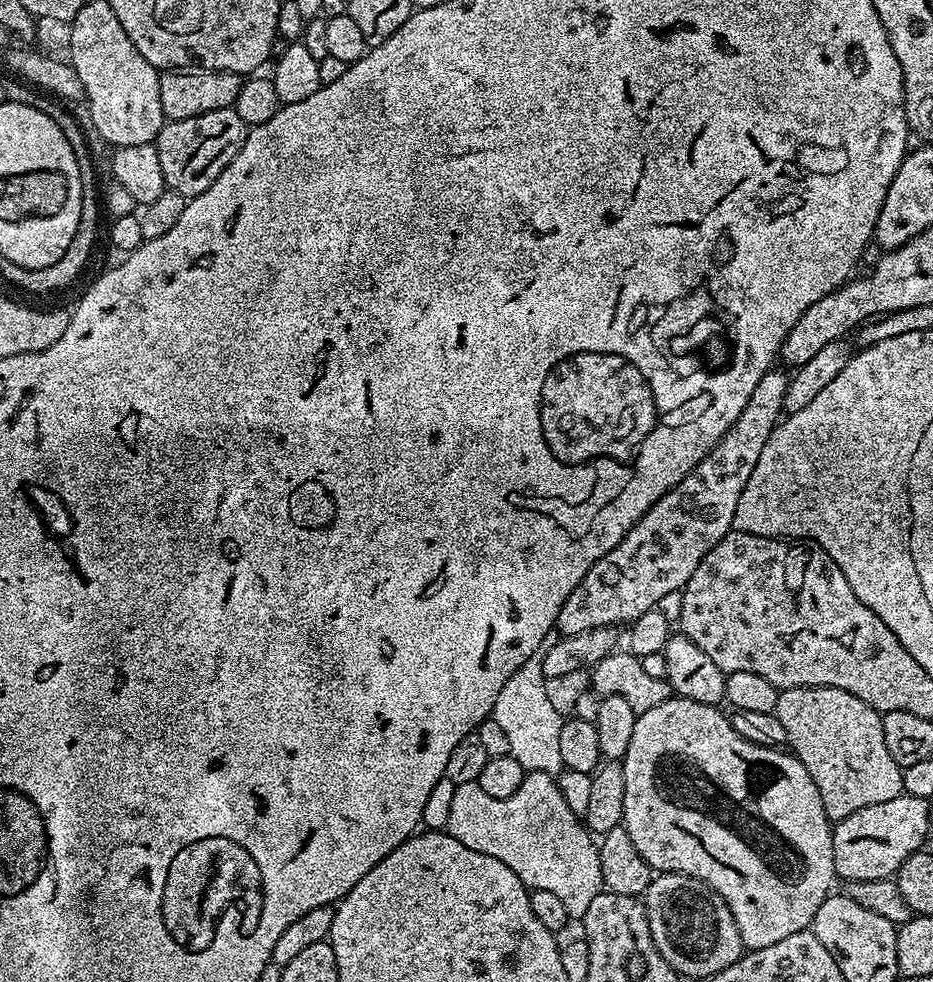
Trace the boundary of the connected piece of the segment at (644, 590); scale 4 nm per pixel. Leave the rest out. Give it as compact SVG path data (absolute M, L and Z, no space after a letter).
M770 370L758 378L750 402L746 402L734 426L726 430L710 454L678 486L662 494L610 554L590 566L586 578L574 586L558 614L556 628L561 633L576 635L594 627L631 625L646 610L657 607L659 600L671 592L679 593L690 574L698 570L698 562L726 533L733 531L738 498L742 498L742 490L746 490L746 482L750 482L750 474L758 466L766 438L770 438L784 412L789 373L776 371Z

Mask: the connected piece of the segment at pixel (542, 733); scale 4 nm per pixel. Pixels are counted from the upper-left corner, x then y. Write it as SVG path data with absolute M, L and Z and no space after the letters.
M552 629L544 634L542 645L506 680L505 686L499 691L495 708L491 717L505 731L510 743L510 756L517 758L526 772L550 773L559 775L564 763L559 752L559 735L564 718L548 701L545 692L545 682L542 662L548 651L561 640L561 633Z

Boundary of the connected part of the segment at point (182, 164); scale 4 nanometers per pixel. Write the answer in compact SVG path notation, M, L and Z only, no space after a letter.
M235 107L210 110L181 120L168 120L156 135L158 162L162 162L162 178L171 191L191 198L202 194L230 166L230 162L242 150L242 142L248 137L249 124L238 118Z

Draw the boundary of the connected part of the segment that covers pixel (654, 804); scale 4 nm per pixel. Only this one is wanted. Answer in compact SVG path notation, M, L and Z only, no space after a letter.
M673 695L671 700L662 702L662 706L654 706L654 710L646 710L646 714L636 717L634 734L630 737L630 746L622 761L626 774L622 826L630 834L638 854L642 854L645 862L657 873L681 872L710 885L724 899L730 914L734 914L734 922L745 949L774 946L774 942L782 942L782 938L790 938L790 934L805 931L811 925L814 914L818 914L818 906L822 906L822 902L833 891L832 880L837 879L832 849L833 825L818 794L818 786L814 786L814 778L810 778L800 759L788 750L779 752L754 742L746 742L746 738L742 738L738 730L732 728L731 719L727 715L723 716L720 710L714 704L703 704Z

